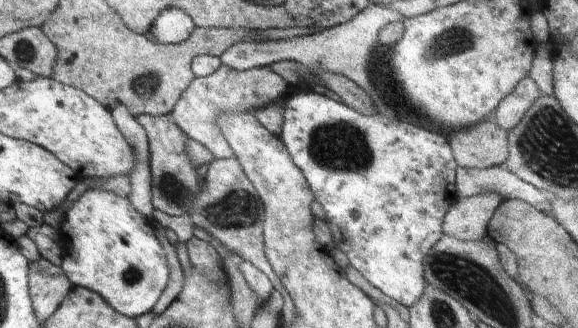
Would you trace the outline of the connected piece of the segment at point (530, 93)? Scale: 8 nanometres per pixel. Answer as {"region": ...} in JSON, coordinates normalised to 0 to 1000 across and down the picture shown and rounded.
{"region":[[[913,229],[882,280],[858,329],[851,363],[875,405],[879,405],[907,348],[920,326],[920,317],[938,290],[931,256]]]}

